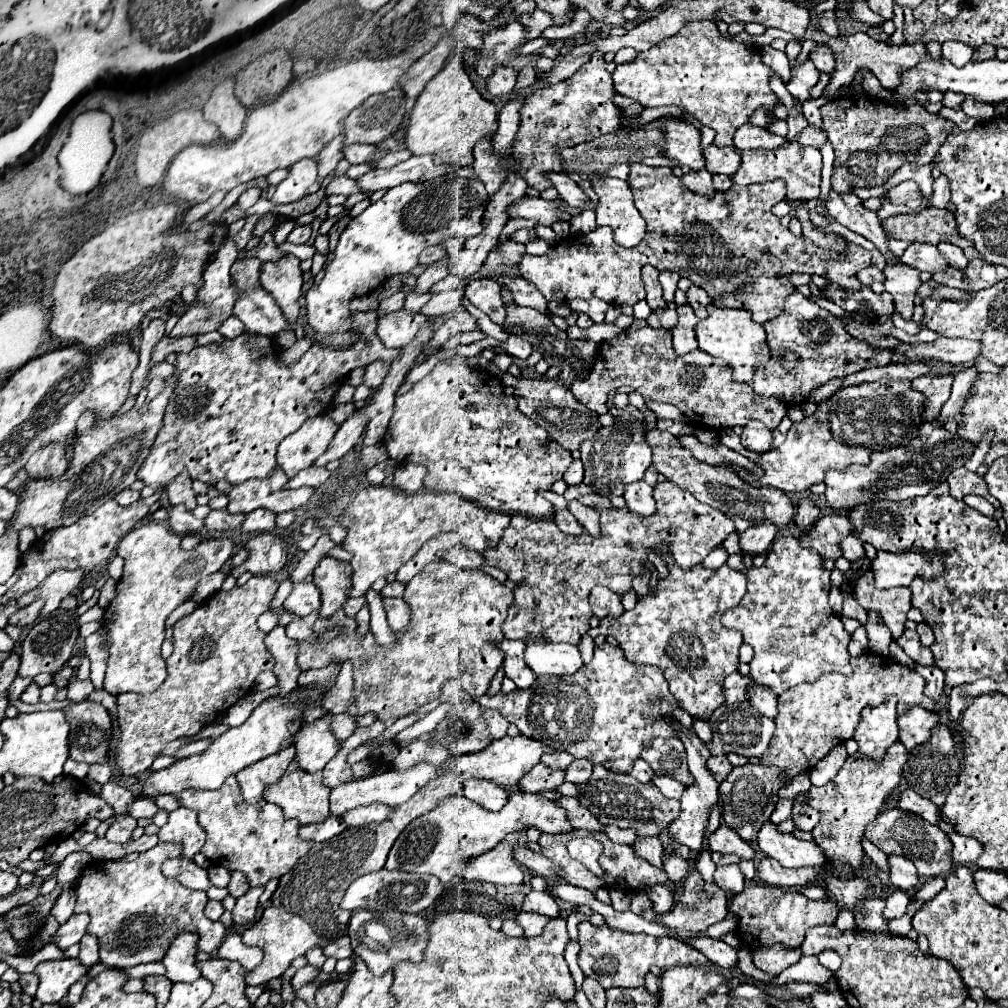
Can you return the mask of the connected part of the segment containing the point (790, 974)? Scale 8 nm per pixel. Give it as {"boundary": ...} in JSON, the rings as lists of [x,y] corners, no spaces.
{"boundary":[[[801,956],[801,960],[797,964],[789,966],[787,970],[783,970],[777,976],[775,986],[783,986],[783,984],[791,984],[791,982],[829,984],[829,982],[833,982],[833,974],[817,962],[817,956]]]}

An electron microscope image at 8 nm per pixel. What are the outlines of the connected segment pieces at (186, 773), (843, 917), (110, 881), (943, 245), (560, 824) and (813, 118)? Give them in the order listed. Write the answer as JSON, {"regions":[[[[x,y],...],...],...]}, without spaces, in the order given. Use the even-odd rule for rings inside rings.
{"regions":[[[[285,696],[267,698],[253,710],[253,714],[241,726],[229,728],[225,734],[215,738],[211,742],[211,748],[207,748],[205,752],[183,760],[175,760],[171,766],[153,772],[143,784],[141,796],[157,798],[161,794],[179,794],[181,790],[189,788],[203,788],[203,790],[219,788],[227,776],[233,776],[239,770],[251,766],[253,762],[279,752],[283,746],[289,746],[293,742],[293,736],[287,732],[287,724],[293,718],[303,718],[303,708],[287,706]]],[[[843,909],[839,912],[835,925],[840,930],[856,930],[857,929],[853,913],[848,909]]],[[[159,842],[155,848],[139,854],[133,862],[99,860],[83,870],[77,882],[75,914],[89,914],[91,922],[87,932],[95,934],[101,942],[101,962],[117,968],[131,968],[143,962],[155,962],[165,956],[175,936],[183,932],[199,934],[201,952],[217,952],[225,938],[225,926],[209,920],[203,910],[207,894],[187,890],[181,882],[165,878],[161,864],[167,858],[181,856],[181,846],[173,842]]],[[[939,242],[937,248],[947,258],[949,266],[953,266],[953,268],[965,268],[969,264],[969,260],[963,256],[963,250],[959,246],[953,246],[949,242]]],[[[521,790],[511,792],[507,804],[499,812],[489,812],[477,806],[475,802],[463,798],[463,794],[443,798],[439,806],[419,816],[415,822],[411,822],[411,826],[407,826],[407,830],[403,830],[403,834],[399,834],[395,846],[387,856],[385,868],[401,870],[401,872],[433,874],[441,882],[449,882],[453,876],[457,876],[463,870],[463,866],[471,858],[477,858],[477,854],[485,854],[487,850],[493,850],[507,834],[515,830],[525,830],[531,824],[547,834],[563,834],[573,830],[561,806],[557,806],[547,798],[541,798],[537,794],[527,794]]],[[[821,96],[817,100],[811,100],[811,102],[805,102],[803,104],[803,116],[807,118],[807,122],[817,128],[817,130],[823,130],[823,122],[821,122],[821,114],[819,114],[819,106],[823,106],[823,102],[827,100],[834,100],[837,96]]]]}

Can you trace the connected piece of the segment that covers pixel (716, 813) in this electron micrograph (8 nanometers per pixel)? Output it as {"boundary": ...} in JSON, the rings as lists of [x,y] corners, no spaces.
{"boundary":[[[721,801],[717,802],[715,806],[711,809],[711,812],[708,817],[708,822],[707,822],[707,830],[705,830],[705,834],[711,834],[717,826],[720,826],[721,824],[721,813],[720,813],[720,808],[721,808]]]}

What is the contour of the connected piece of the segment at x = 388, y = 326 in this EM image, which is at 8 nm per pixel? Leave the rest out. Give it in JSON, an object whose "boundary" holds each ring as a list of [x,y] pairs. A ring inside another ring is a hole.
{"boundary":[[[397,310],[385,316],[379,316],[377,320],[377,336],[379,340],[387,346],[387,348],[403,348],[405,344],[409,344],[417,330],[421,328],[421,324],[427,318],[423,314],[413,314],[407,310]]]}

